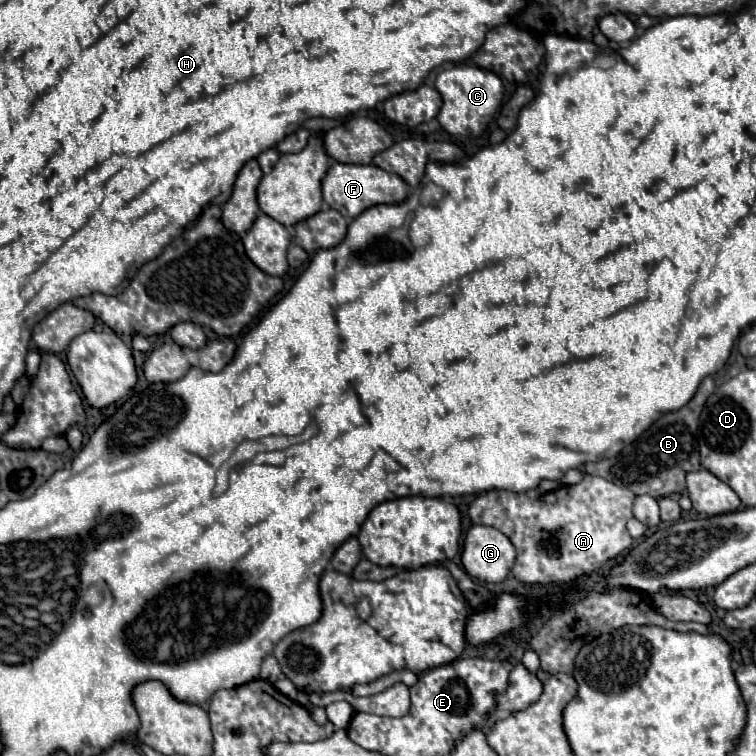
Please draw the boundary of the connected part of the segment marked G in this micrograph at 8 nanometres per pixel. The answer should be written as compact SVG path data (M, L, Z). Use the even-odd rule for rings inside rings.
M473 526L463 542L461 562L471 578L503 582L513 568L515 548L511 540L491 526Z

